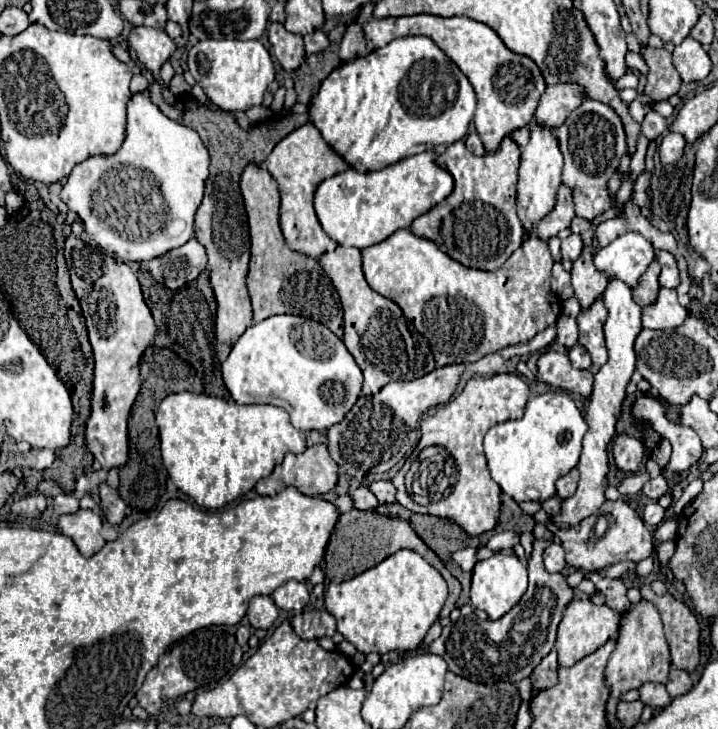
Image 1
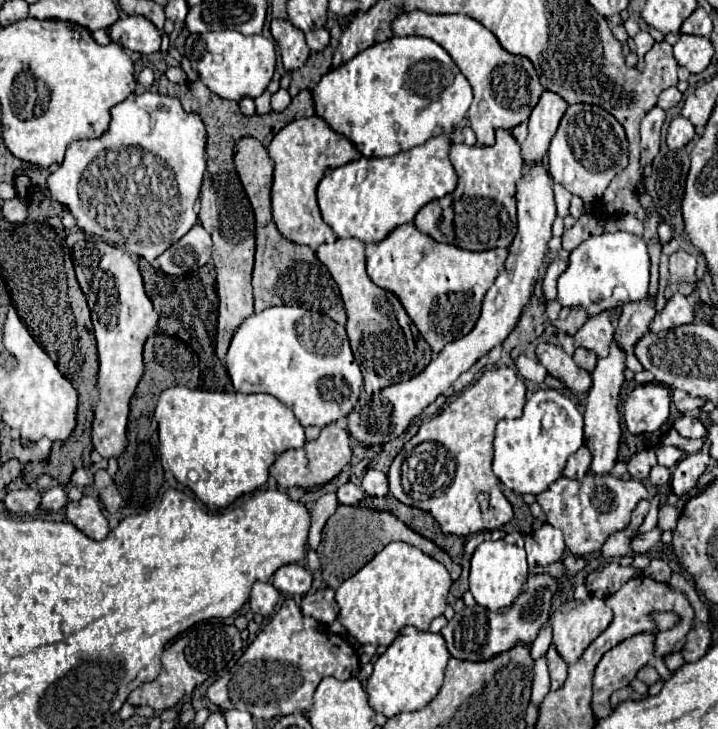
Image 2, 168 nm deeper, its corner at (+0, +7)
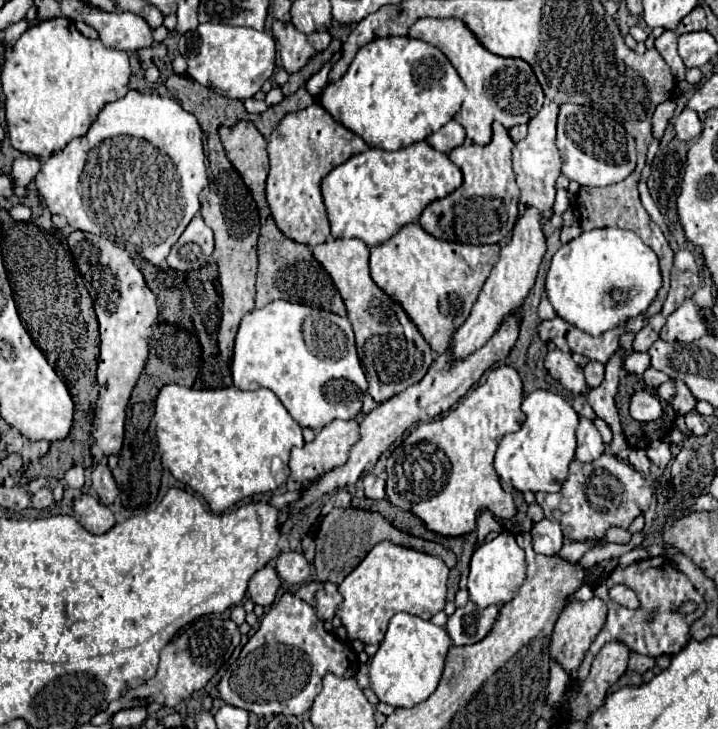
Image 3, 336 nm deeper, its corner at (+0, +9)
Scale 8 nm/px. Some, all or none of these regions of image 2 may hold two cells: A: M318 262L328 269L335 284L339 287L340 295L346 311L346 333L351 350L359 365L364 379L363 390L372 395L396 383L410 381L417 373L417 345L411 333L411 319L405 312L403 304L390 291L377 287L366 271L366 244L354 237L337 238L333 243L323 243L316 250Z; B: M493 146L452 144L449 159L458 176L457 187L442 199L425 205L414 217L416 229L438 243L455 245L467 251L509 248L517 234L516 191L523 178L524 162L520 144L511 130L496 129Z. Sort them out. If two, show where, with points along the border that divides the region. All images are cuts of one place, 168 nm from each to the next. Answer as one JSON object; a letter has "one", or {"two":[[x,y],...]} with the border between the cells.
{"A":"one","B":"one"}

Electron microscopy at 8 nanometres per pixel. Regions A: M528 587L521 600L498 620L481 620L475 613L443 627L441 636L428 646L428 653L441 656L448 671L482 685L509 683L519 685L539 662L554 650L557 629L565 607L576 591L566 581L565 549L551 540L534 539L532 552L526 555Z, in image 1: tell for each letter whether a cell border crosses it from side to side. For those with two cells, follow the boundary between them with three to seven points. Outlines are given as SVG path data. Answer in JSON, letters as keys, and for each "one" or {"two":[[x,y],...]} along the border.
{"A":{"two":[[552,543],[542,554],[543,565],[549,572],[564,573]]}}

